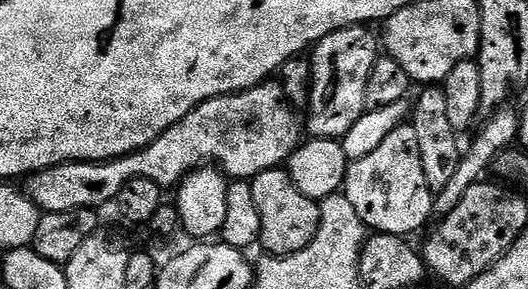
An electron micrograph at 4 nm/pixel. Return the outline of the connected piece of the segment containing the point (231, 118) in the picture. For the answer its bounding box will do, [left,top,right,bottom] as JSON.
[26,80,301,212]

